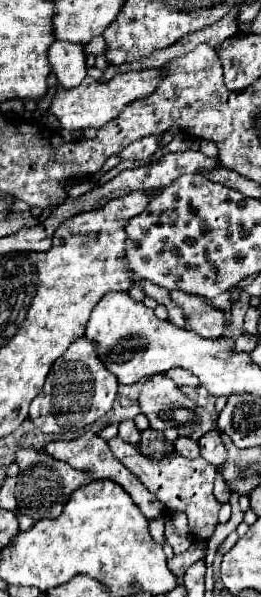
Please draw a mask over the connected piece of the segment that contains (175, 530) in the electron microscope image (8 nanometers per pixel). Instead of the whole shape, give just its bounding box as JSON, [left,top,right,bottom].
[165,511,193,553]

